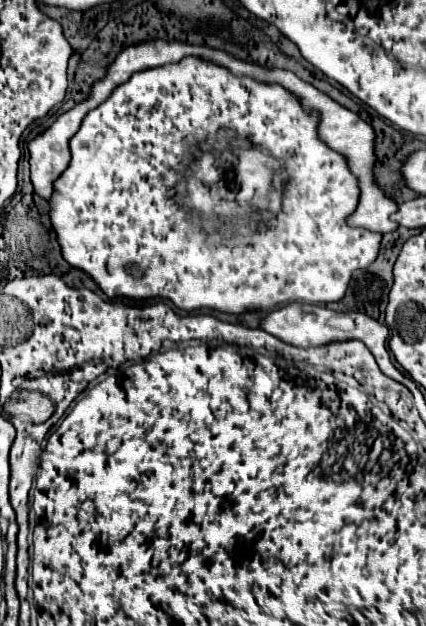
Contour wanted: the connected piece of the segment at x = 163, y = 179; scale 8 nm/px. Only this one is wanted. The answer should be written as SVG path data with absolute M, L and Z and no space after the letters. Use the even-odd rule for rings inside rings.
M188 56L176 64L170 64L170 66L158 66L158 68L150 68L144 72L136 72L126 84L118 86L102 106L88 112L80 130L70 140L70 152L72 152L70 166L56 180L56 184L54 184L56 192L50 200L52 226L58 234L58 242L62 246L62 254L64 254L66 262L70 262L70 266L80 268L86 274L90 274L96 280L96 284L102 288L102 292L112 300L120 298L120 296L134 298L134 300L166 298L166 300L174 302L174 306L178 306L180 310L186 310L186 312L200 310L200 308L212 308L212 310L220 310L220 312L228 312L228 314L242 314L242 312L254 310L254 308L272 310L278 304L288 304L288 302L324 302L326 304L326 302L340 300L346 294L352 272L366 268L378 256L382 236L376 232L370 232L364 228L352 228L346 224L346 216L358 206L358 196L360 196L358 182L352 176L352 172L348 170L344 156L330 150L326 144L322 144L318 140L318 114L316 116L304 114L298 98L294 94L282 90L282 86L274 86L274 84L266 86L252 78L238 78L212 62L204 62L200 58ZM186 152L190 152L192 158L198 152L196 160L192 160L194 166L184 162ZM188 168L192 168L192 174L186 176L186 198L182 200L186 208L182 208L176 200L182 196L182 190L178 192L176 186L182 180L182 176L188 172ZM202 226L208 232L218 228L222 234L232 234L232 236L224 240L218 232L206 234L202 230Z

